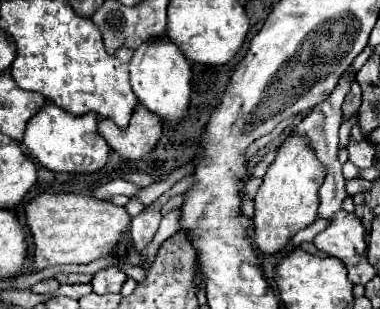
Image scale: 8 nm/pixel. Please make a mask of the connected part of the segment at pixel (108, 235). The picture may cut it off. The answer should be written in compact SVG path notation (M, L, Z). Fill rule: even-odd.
M40 193L36 199L32 199L26 205L26 223L28 223L32 241L36 247L32 265L48 265L48 267L68 264L83 265L94 259L112 255L116 245L124 237L130 237L130 217L124 207L116 207L108 201L98 201L94 197L74 195L74 193Z

